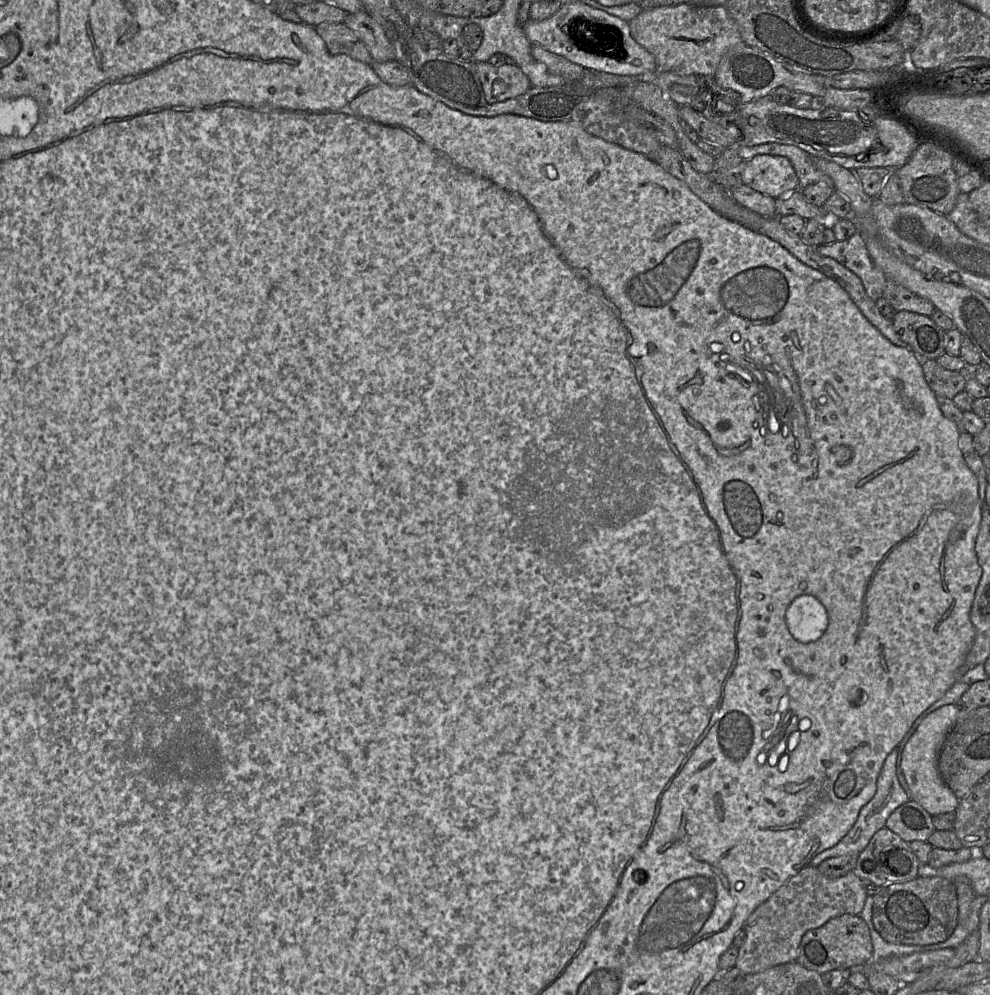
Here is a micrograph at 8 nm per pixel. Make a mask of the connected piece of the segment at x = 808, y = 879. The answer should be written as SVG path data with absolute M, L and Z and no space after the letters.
M807 866L748 917L744 924L746 940L739 948L736 967L745 974L752 974L796 961L800 942L807 931L843 914L859 915L867 896L862 880L854 871L830 878L822 875L816 867Z

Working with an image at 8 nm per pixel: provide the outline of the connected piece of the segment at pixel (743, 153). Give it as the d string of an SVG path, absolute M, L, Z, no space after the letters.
M764 143L755 146L736 146L736 149L738 155L745 161L752 159L756 155L773 155L788 158L798 177L798 190L819 181L831 181L826 174L816 167L813 156L796 146Z

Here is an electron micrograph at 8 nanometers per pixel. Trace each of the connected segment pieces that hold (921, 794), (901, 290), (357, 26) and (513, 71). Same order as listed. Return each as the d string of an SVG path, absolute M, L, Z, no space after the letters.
M961 704L944 705L930 713L906 744L900 767L911 791L911 800L922 806L931 816L956 810L959 799L945 784L938 770L938 758L948 732L955 724Z
M887 280L883 298L891 304L896 312L909 311L930 317L935 310L931 301L892 280Z
M364 10L348 14L344 23L367 46L374 62L395 60L393 45L383 28Z
M488 62L474 64L489 104L516 98L532 87L529 78L516 64L501 66L494 66Z

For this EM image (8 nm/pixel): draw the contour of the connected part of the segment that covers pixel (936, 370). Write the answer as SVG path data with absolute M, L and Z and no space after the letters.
M922 360L921 366L925 380L935 396L953 399L965 390L968 370L951 371L940 366L936 360Z

